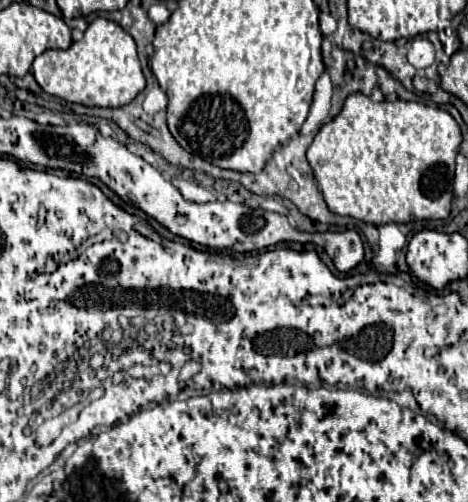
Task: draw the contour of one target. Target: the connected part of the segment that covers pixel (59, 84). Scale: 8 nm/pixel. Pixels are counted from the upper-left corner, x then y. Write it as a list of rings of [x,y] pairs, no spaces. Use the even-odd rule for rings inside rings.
[[[104,17],[94,19],[84,31],[84,37],[66,51],[48,49],[38,55],[32,73],[46,93],[86,107],[124,107],[146,85],[134,39],[118,23]]]

